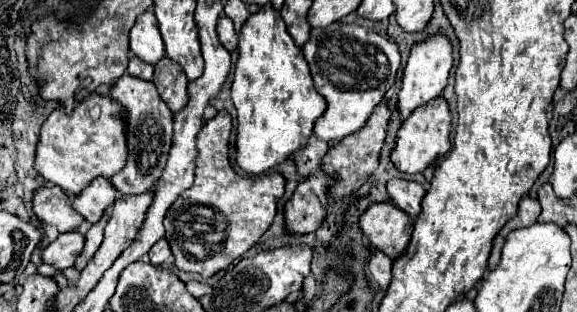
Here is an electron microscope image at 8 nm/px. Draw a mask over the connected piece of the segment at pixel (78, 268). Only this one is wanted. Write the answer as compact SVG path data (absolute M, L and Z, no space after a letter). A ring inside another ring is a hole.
M104 214L104 216L102 216L97 223L93 224L85 234L85 245L79 256L80 258L77 258L72 268L70 267L68 270L64 270L64 276L66 276L68 280L76 280L76 278L79 278L80 272L86 267L89 260L96 253L96 250L98 250L103 240L106 220L108 220L108 216Z

